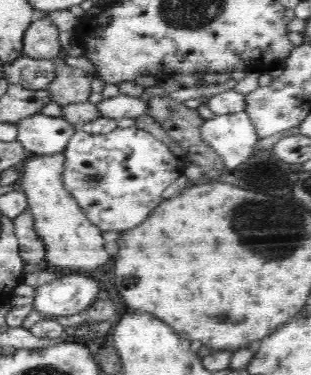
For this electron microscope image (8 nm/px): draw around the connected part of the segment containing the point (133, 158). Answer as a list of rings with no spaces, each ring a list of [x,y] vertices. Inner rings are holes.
[[[137,127],[120,128],[107,134],[89,134],[77,129],[65,147],[63,185],[79,203],[91,224],[104,232],[125,233],[136,228],[151,217],[151,212],[163,201],[163,192],[181,176],[186,169],[182,158],[176,156],[161,141]]]

